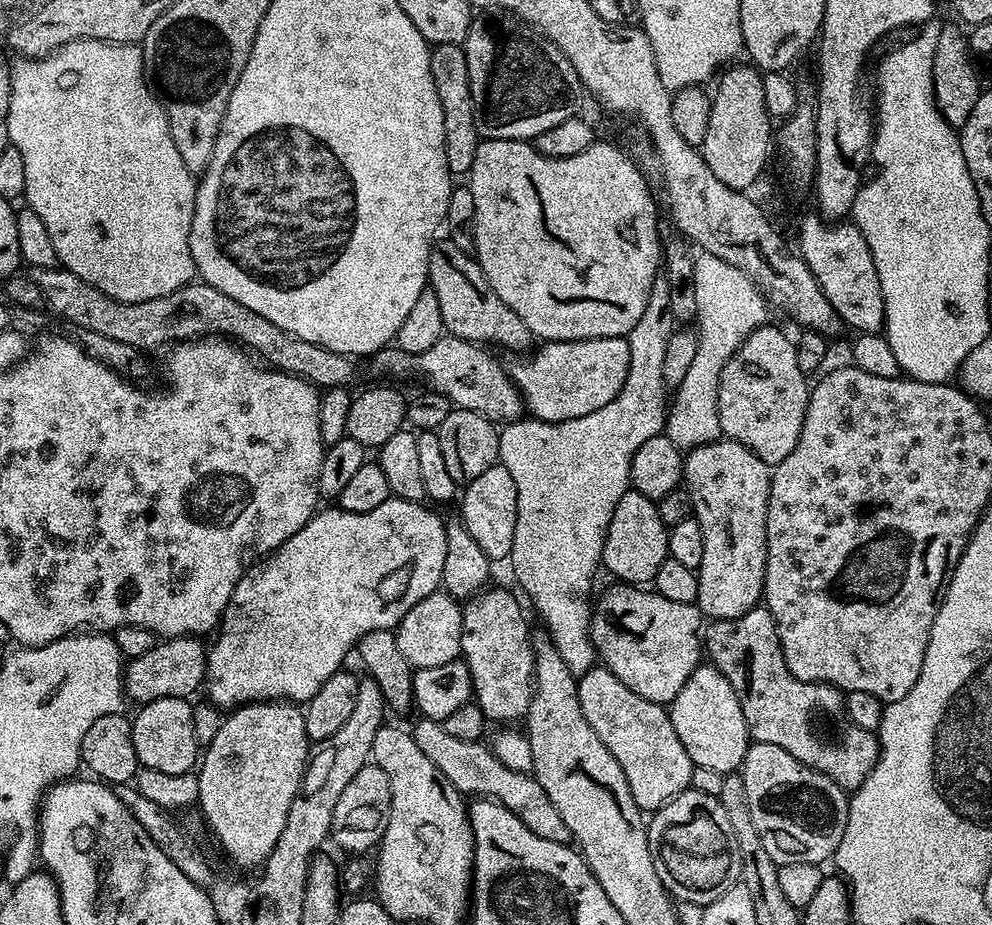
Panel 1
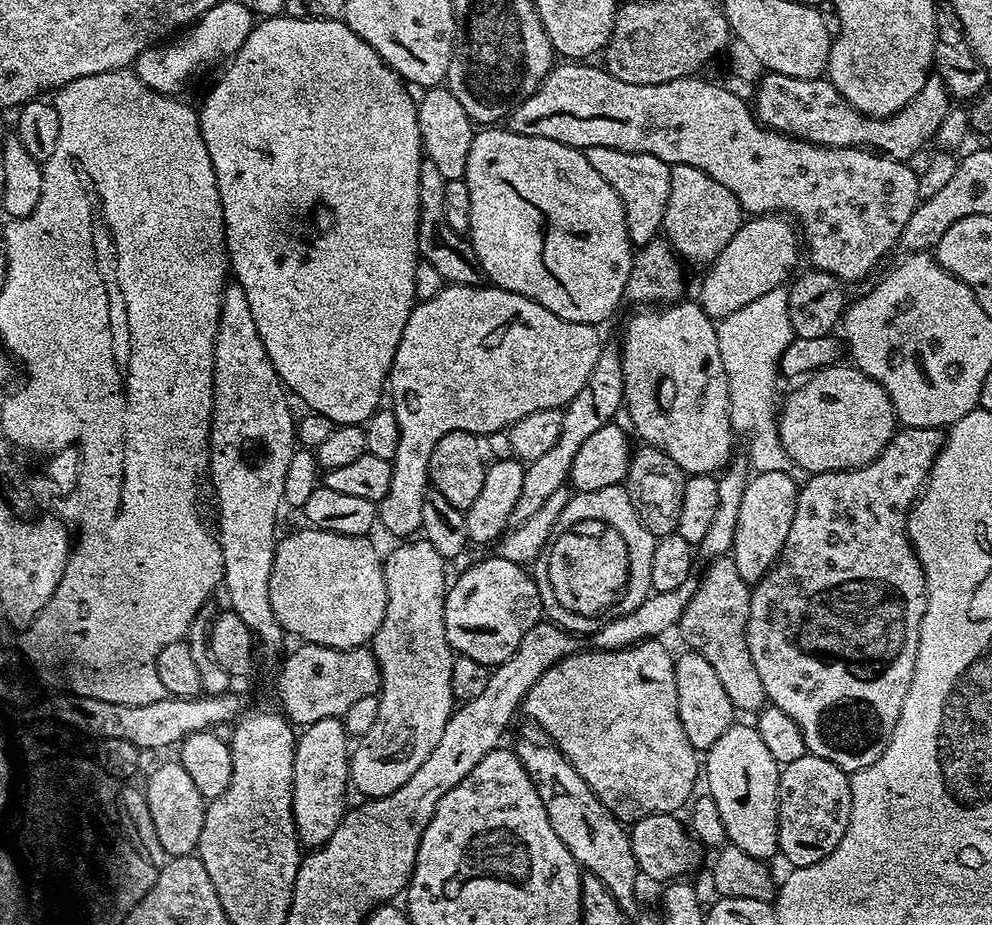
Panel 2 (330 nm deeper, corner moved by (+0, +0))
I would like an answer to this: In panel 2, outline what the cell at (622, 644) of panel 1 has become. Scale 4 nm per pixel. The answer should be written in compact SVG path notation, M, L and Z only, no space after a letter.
M684 650L681 656L675 657L676 685L678 686L678 714L682 718L682 730L686 730L686 738L697 750L706 750L726 734L726 730L734 722L734 709L726 689L718 674L710 667L710 662L698 653Z

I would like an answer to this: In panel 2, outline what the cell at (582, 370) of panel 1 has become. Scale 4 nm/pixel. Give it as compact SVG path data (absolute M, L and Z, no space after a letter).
M448 284L438 294L434 294L434 298L419 301L413 307L410 318L406 322L406 330L402 330L402 338L398 342L398 350L394 354L394 362L390 373L390 396L392 392L390 407L398 418L401 440L398 444L396 459L392 461L393 475L390 494L386 494L386 498L379 501L378 504L378 520L382 528L384 524L385 530L390 535L400 536L396 538L412 538L423 529L422 508L426 502L426 494L430 490L430 481L428 479L430 454L434 454L434 446L438 442L438 438L442 438L442 434L462 430L463 432L472 432L475 436L481 438L487 438L491 432L501 431L500 433L503 433L511 428L514 422L526 418L526 414L534 414L534 410L563 409L569 404L574 398L574 394L578 394L578 390L582 390L582 386L586 386L586 382L590 378L590 370L594 370L594 366L600 357L602 339L600 340L600 336L596 332L599 331L591 324L566 322L562 318L558 318L558 314L550 314L550 310L546 310L546 306L542 306L522 294L514 294L510 290L502 290L495 286Z

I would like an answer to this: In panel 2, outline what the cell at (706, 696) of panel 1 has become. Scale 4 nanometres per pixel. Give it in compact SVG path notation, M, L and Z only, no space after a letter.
M733 722L726 734L722 734L714 746L706 749L706 756L708 761L705 759L702 764L706 780L708 776L706 792L718 805L718 814L722 814L728 843L738 846L738 850L746 850L750 858L771 861L771 856L777 855L780 846L778 786L781 765L777 764L751 723Z

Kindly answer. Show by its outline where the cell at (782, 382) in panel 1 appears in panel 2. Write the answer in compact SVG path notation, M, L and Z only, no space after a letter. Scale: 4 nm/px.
M855 366L811 373L778 408L780 441L805 474L845 472L874 463L898 431L896 411L882 386Z

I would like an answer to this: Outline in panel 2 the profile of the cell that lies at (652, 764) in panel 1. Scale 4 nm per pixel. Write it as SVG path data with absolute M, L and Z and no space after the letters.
M655 639L644 640L641 644L635 644L629 648L606 650L605 652L577 650L572 655L559 660L554 666L550 666L550 670L546 670L546 674L542 674L542 678L538 678L538 682L534 682L534 686L524 695L522 701L523 715L525 712L545 732L543 735L556 745L556 749L571 762L574 770L578 770L578 774L582 774L582 778L586 778L590 790L594 790L594 794L598 794L602 803L622 822L635 822L654 814L679 813L681 811L679 808L683 809L693 799L694 793L697 791L697 789L695 790L696 779L701 779L702 776L701 761L699 759L696 761L698 750L692 745L690 738L686 738L686 730L682 730L682 718L678 714L676 662L673 653L668 653L667 646L660 643L664 642Z

